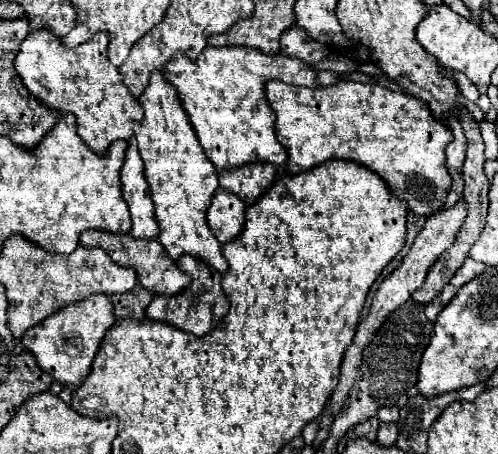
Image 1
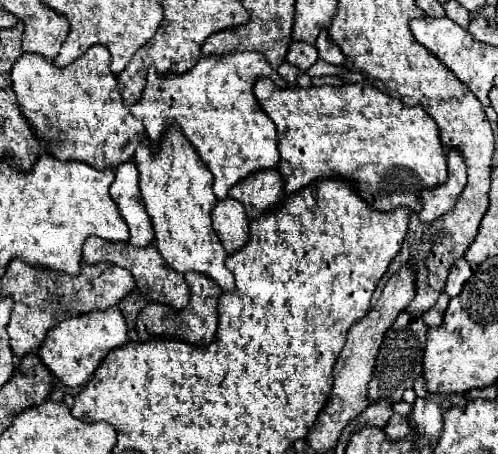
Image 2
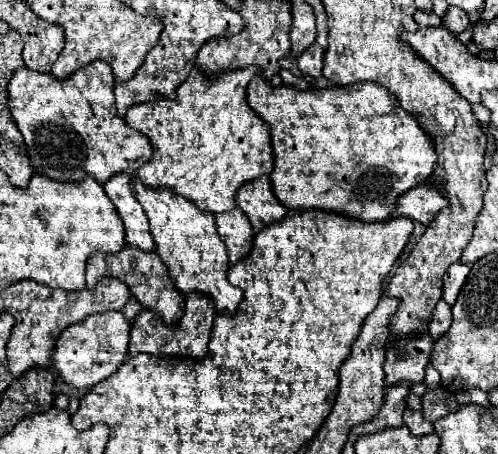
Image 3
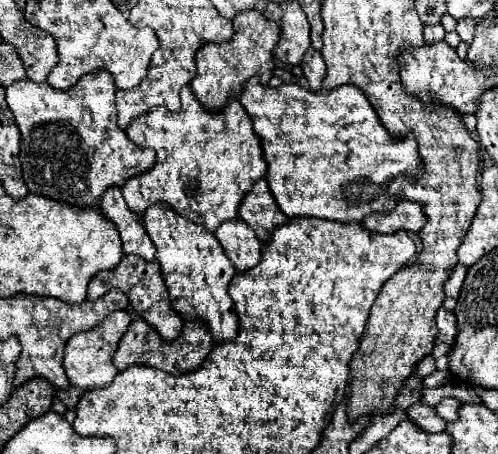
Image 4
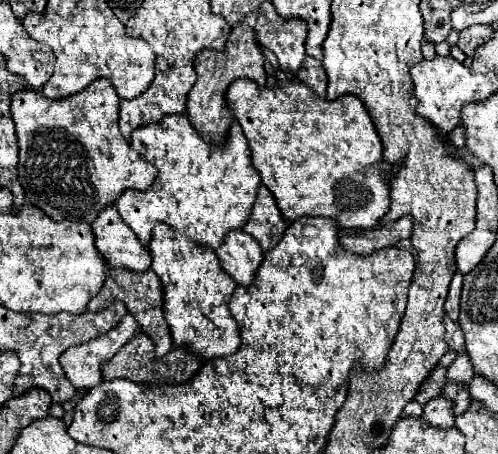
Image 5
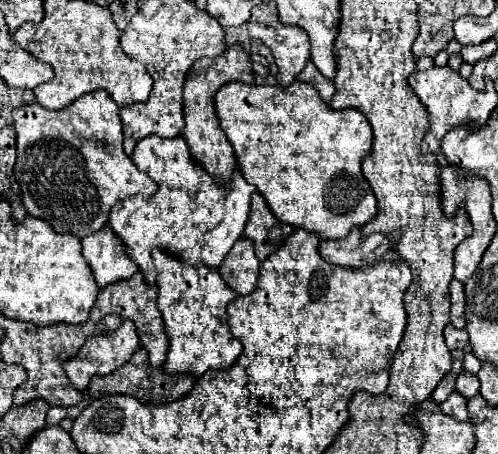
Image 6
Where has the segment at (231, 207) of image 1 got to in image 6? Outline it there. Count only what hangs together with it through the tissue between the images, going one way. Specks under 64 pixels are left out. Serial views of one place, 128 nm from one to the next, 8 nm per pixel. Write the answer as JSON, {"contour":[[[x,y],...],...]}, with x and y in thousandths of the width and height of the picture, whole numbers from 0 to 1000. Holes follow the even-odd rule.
{"contour":[[[482,524],[466,542],[466,551],[450,568],[450,577],[442,581],[438,604],[446,608],[454,630],[474,639],[482,652],[494,652],[514,634],[518,590],[522,590],[522,577],[510,564],[506,529]]]}

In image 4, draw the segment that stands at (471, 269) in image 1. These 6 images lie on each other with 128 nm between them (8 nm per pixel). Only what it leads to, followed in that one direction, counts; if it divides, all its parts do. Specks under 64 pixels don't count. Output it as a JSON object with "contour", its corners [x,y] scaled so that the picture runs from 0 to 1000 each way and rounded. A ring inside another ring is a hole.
{"contour":[[[916,581],[916,590],[908,595],[908,604],[904,604],[904,612],[896,617],[896,626],[892,626],[892,643],[896,643],[896,661],[892,661],[892,678],[896,683],[912,683],[912,674],[916,674],[916,661],[920,661],[920,648],[924,648],[924,634],[928,634],[928,621],[932,621],[932,612],[936,612],[936,599],[940,599],[940,590],[936,586],[928,586],[928,581]]]}

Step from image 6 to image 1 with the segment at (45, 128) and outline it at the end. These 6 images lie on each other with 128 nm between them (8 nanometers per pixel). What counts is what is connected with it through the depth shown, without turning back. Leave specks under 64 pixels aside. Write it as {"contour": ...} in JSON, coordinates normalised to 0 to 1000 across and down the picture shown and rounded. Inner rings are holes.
{"contour":[[[80,62],[56,75],[28,128],[28,150],[56,203],[92,238],[120,251],[145,251],[153,260],[157,300],[193,339],[213,339],[233,308],[261,308],[269,300],[265,273],[281,269],[289,256],[277,220],[249,189],[237,150],[217,132],[213,106],[213,70],[197,70],[181,93],[153,106],[129,106],[104,70]]]}

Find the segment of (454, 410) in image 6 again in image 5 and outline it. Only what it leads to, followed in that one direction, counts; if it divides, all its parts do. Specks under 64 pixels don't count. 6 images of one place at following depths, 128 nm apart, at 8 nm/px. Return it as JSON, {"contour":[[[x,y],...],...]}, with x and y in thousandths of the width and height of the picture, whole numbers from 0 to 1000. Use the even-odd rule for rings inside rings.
{"contour":[[[880,872],[871,881],[863,881],[855,894],[851,894],[851,912],[847,921],[859,925],[863,934],[871,938],[884,938],[884,943],[908,943],[912,938],[912,890],[900,885],[892,872]]]}

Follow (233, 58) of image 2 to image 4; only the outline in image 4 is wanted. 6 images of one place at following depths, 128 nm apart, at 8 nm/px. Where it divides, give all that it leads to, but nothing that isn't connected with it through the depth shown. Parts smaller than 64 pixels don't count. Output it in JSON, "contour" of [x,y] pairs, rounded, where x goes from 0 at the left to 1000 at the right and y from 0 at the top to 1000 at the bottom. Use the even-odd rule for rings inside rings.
{"contour":[[[373,189],[361,203],[361,247],[337,247],[329,233],[273,260],[253,295],[281,326],[313,335],[313,361],[293,383],[261,392],[245,410],[245,432],[281,485],[297,449],[333,449],[353,471],[406,493],[418,511],[478,476],[486,436],[506,419],[506,405],[534,383],[518,300],[506,291],[506,269],[486,229],[466,216],[450,247],[418,247]]]}

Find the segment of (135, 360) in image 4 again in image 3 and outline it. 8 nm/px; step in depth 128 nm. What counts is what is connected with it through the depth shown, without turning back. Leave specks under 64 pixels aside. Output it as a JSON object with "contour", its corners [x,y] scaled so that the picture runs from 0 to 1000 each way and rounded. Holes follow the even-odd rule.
{"contour":[[[382,648],[373,652],[373,678],[369,696],[353,718],[333,718],[313,687],[285,683],[273,705],[265,709],[261,727],[261,753],[257,753],[257,775],[269,780],[305,780],[305,784],[390,784],[390,789],[410,789],[418,780],[418,749],[426,731],[426,714],[434,700],[434,678],[430,665],[410,652],[410,648]]]}

